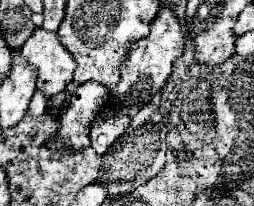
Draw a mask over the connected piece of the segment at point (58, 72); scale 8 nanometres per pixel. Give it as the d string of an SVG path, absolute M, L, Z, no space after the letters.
M37 27L29 41L25 41L21 55L39 71L37 89L45 91L47 97L65 91L67 83L73 79L75 59L59 43L57 33Z

